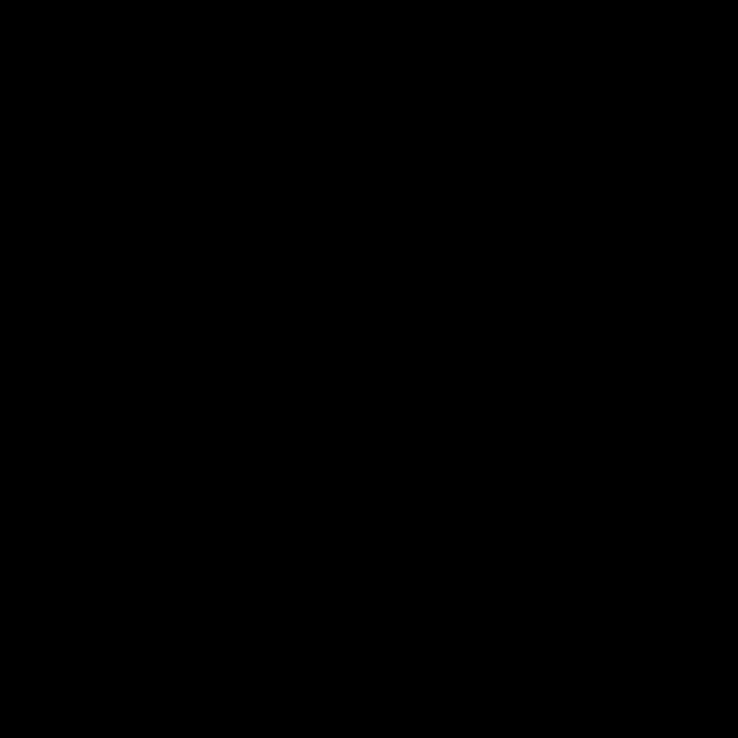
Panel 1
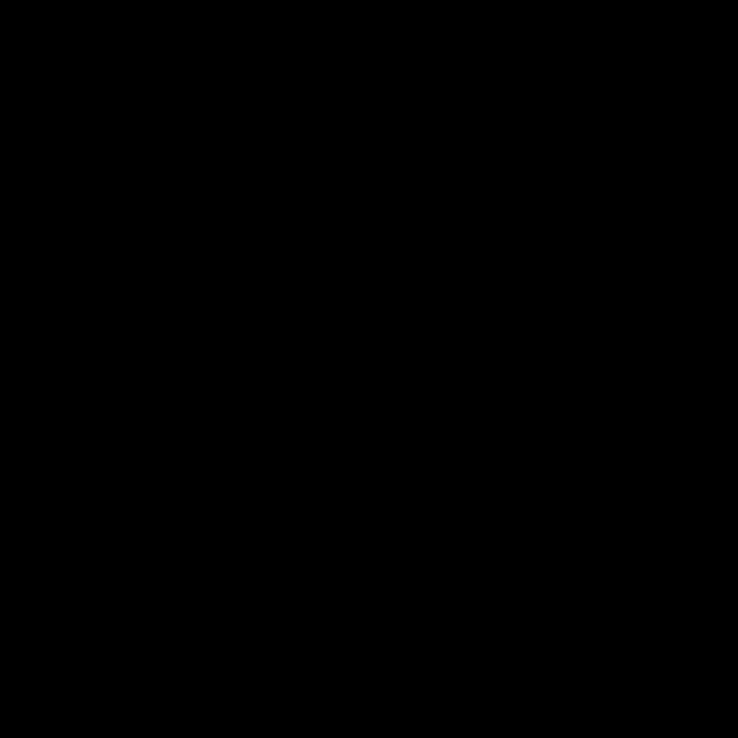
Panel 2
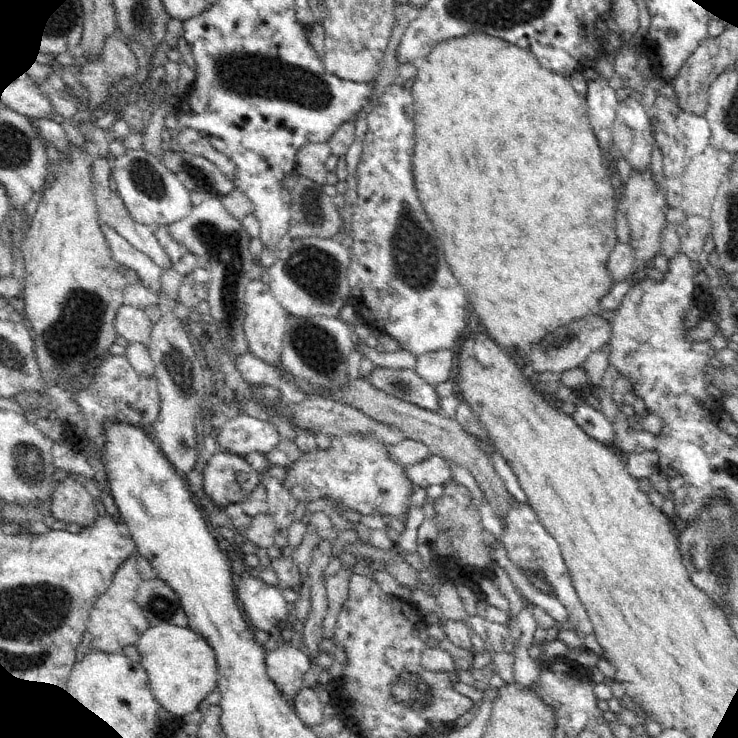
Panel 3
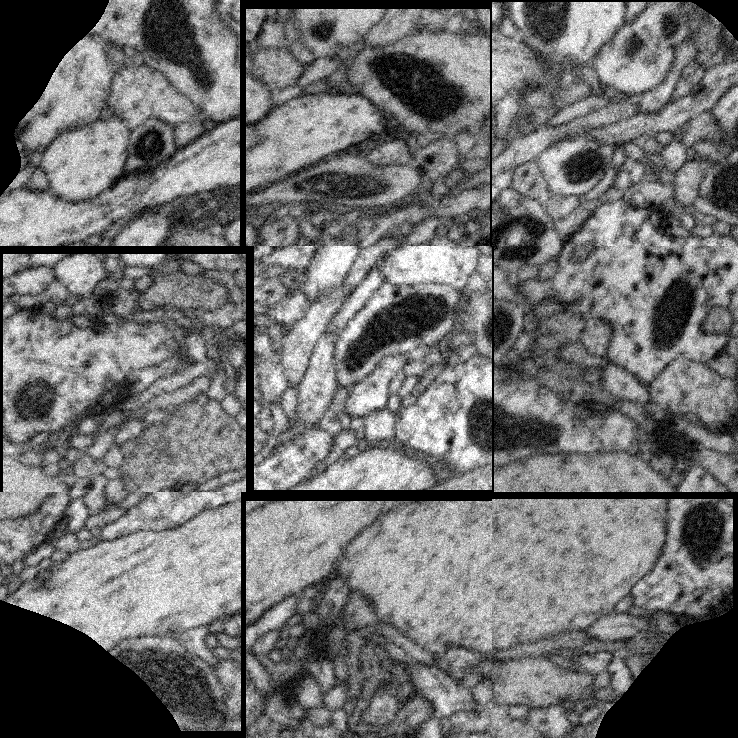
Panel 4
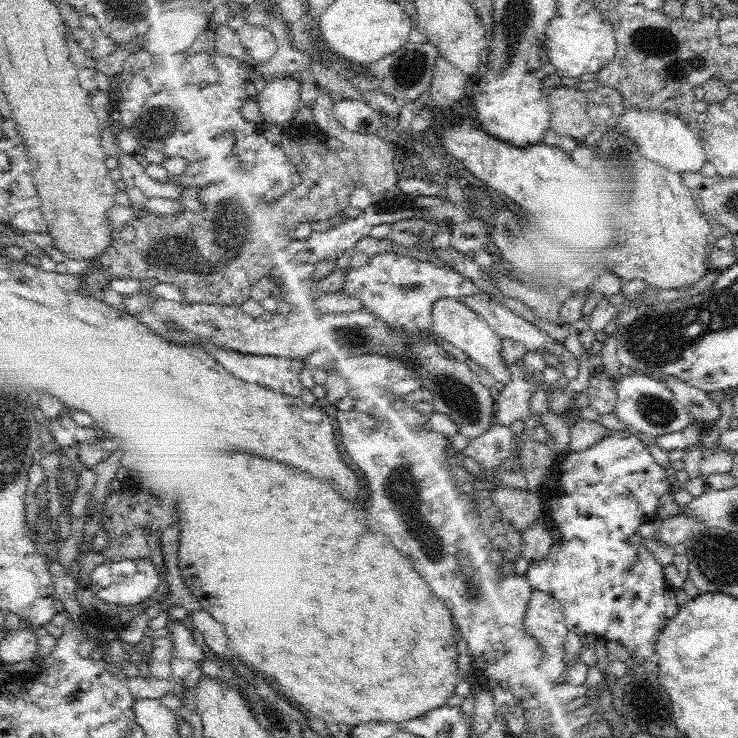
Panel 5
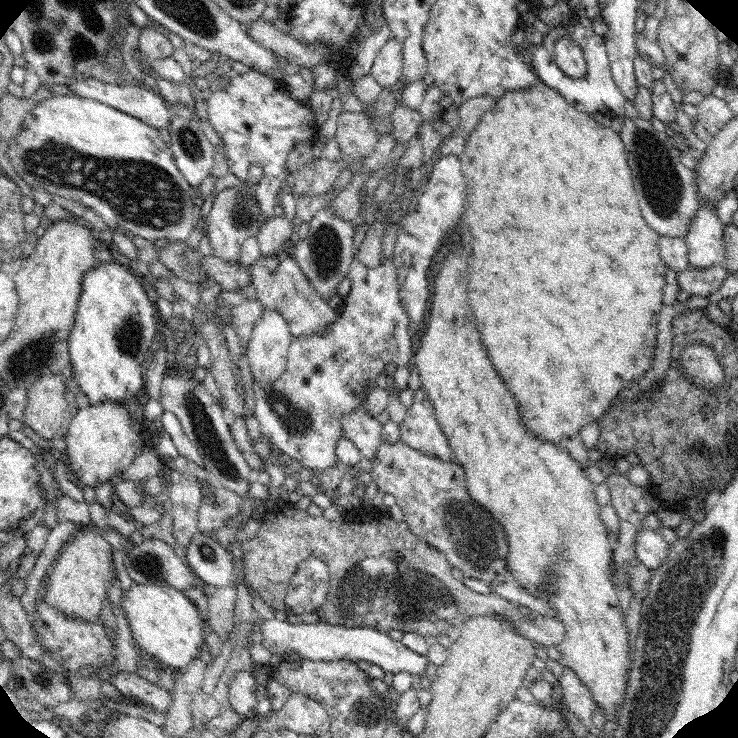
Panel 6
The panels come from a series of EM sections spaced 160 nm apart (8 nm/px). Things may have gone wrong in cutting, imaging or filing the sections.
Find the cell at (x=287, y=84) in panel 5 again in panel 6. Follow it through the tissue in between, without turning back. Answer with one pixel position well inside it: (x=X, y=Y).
(x=317, y=641)

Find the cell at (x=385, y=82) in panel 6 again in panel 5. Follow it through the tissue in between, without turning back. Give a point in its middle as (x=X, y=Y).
(x=545, y=621)

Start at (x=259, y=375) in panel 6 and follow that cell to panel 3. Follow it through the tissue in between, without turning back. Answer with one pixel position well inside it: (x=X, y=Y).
(x=264, y=321)

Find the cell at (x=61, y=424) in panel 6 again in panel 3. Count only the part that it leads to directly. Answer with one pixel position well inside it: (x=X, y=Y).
(x=72, y=502)

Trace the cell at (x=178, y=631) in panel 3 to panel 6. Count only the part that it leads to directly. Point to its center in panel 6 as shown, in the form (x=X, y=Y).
(x=166, y=624)

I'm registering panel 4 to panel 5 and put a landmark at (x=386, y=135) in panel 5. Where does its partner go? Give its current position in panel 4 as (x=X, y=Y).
(x=184, y=218)

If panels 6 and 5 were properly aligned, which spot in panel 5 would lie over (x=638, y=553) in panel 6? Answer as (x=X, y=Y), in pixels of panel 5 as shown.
(x=48, y=414)

